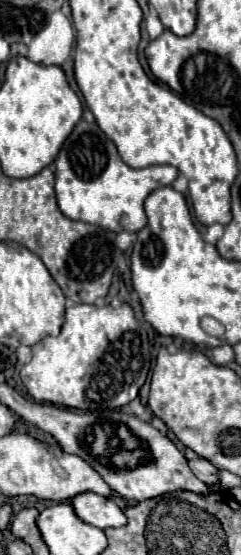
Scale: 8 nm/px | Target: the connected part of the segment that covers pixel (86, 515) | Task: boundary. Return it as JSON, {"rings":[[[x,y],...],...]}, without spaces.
{"rings":[[[82,492],[72,498],[72,508],[76,516],[96,528],[116,528],[126,524],[124,512],[112,498],[102,498],[94,492]]]}

